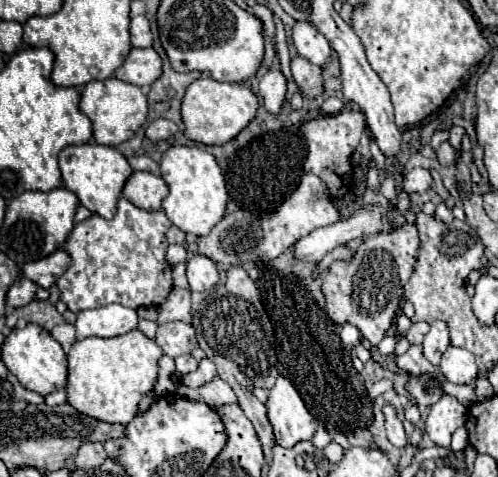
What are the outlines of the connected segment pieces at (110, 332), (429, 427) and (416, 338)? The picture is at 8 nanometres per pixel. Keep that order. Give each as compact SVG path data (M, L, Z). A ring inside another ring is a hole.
M111 303L97 309L85 309L77 315L77 339L87 337L117 337L137 327L137 311Z
M443 395L433 407L425 421L425 431L431 441L439 447L449 447L451 435L457 427L463 427L467 421L467 407L463 407L455 397Z
M413 323L413 327L405 333L405 337L409 339L409 343L421 343L423 337L427 335L429 325L427 323Z

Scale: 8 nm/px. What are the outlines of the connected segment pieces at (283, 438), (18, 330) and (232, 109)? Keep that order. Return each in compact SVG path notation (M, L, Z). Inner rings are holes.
M277 377L277 383L269 391L267 417L275 433L275 443L281 447L307 441L317 431L315 417L307 411L297 389L285 377Z
M23 325L23 327L15 327L5 343L3 343L3 363L5 367L19 379L19 383L29 389L35 391L39 395L47 395L55 389L65 387L67 381L67 359L65 359L65 351L63 347L49 335L47 329L41 329L39 325Z
M209 77L193 81L181 103L181 117L185 123L185 137L203 145L223 145L239 135L255 117L259 103L257 97L239 83L219 83Z

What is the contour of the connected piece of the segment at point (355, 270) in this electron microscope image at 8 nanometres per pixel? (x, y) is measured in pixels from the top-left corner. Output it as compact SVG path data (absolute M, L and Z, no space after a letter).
M401 223L393 231L381 231L367 237L355 255L347 261L335 261L323 277L325 311L333 323L351 323L359 327L361 335L379 345L381 339L395 325L395 317L401 311L403 287L409 281L419 251L419 231L415 223Z

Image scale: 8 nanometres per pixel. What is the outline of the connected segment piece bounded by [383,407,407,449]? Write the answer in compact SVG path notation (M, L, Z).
M385 407L383 413L385 413L385 417L387 417L385 427L387 427L387 437L389 437L389 441L391 441L395 447L403 449L403 447L407 445L407 437L405 437L405 431L403 431L401 421L399 421L397 415L395 415L395 409L393 409L393 407Z

